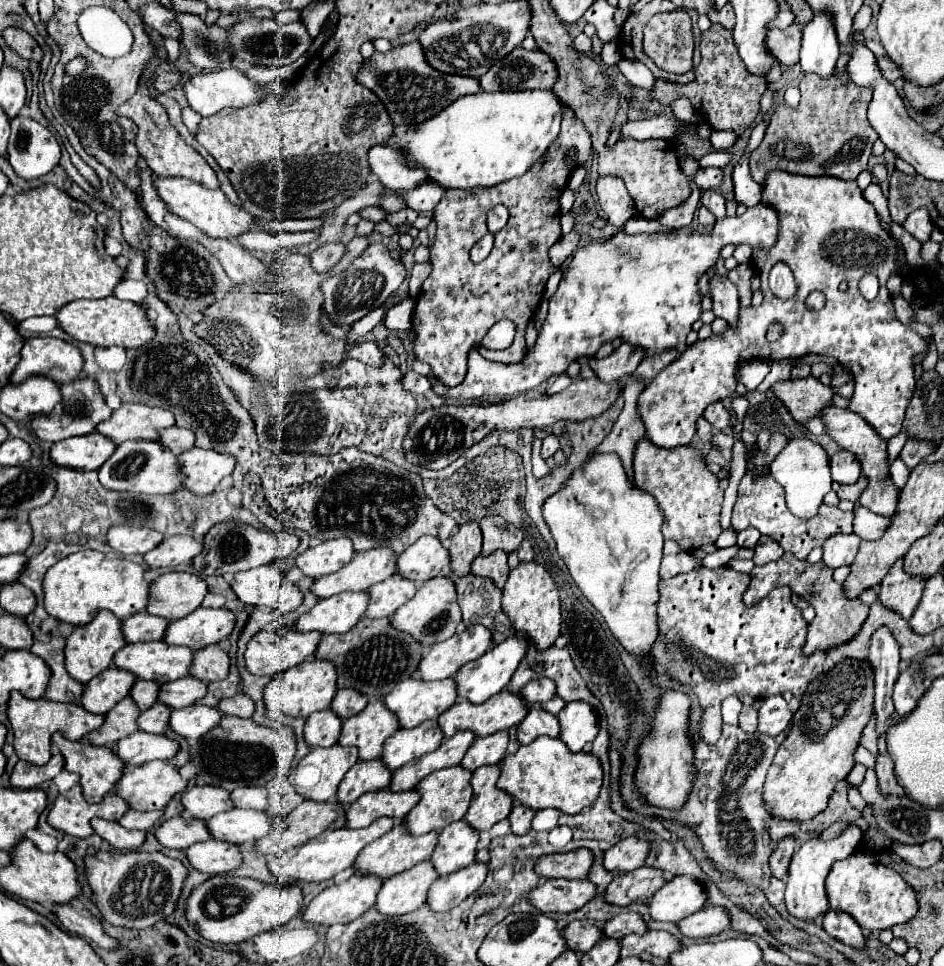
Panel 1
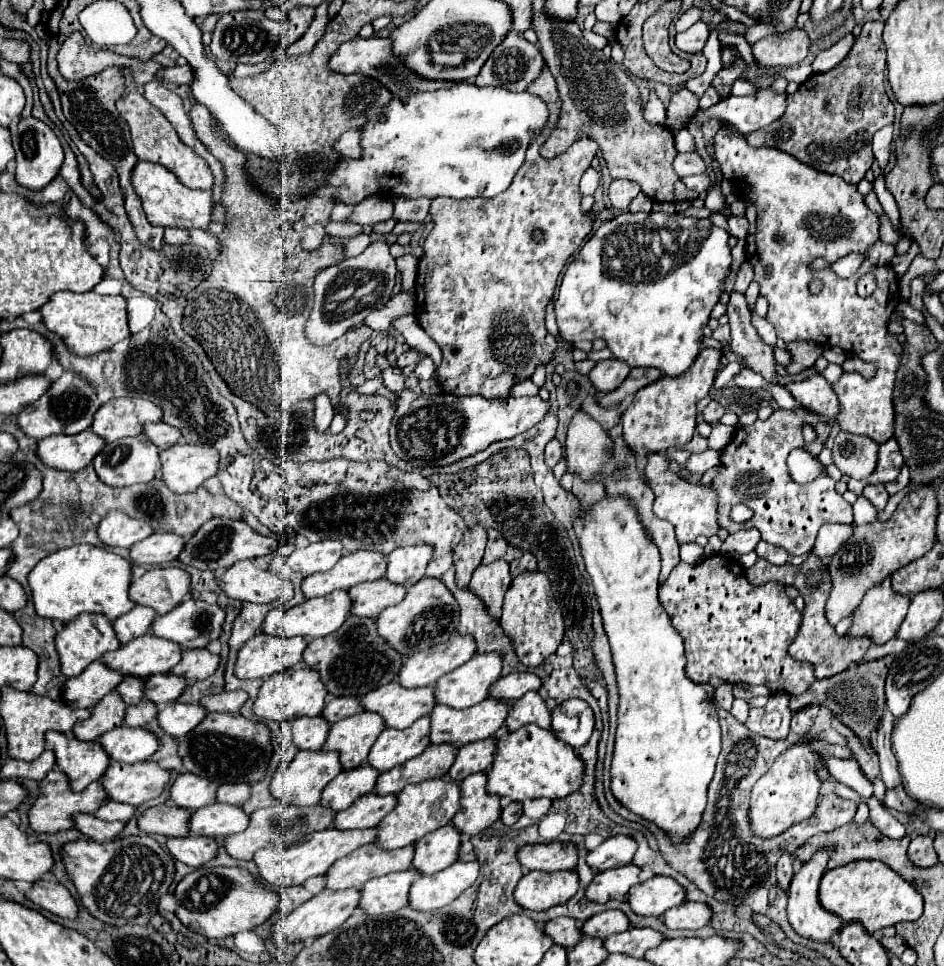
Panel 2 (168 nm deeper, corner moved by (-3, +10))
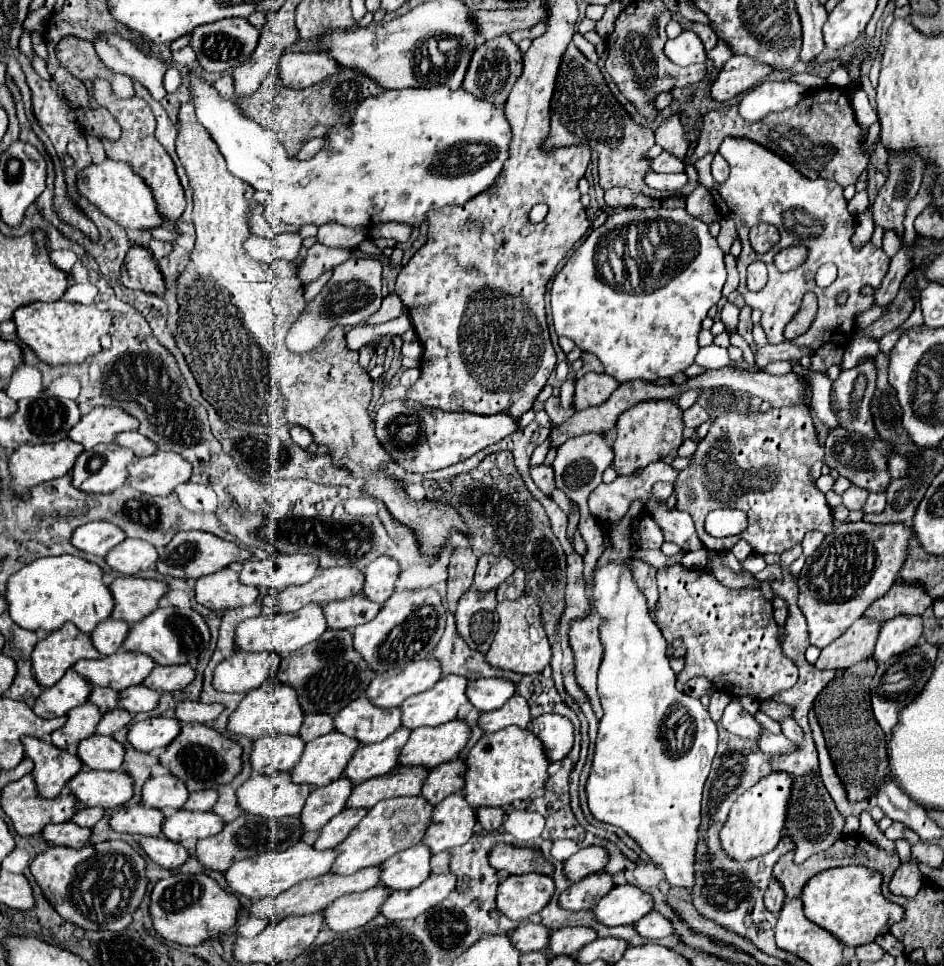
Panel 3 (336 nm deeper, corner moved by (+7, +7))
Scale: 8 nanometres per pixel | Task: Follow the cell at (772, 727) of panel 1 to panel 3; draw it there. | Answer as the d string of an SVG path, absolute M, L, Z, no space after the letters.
M732 700L726 706L724 716L722 716L720 722L728 732L732 732L732 734L736 734L740 738L750 738L750 740L756 738L758 740L762 736L762 732L764 732L762 724L752 714L748 714L738 700Z

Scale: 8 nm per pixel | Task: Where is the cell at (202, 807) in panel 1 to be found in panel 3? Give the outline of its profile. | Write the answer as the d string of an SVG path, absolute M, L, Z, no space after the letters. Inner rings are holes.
M172 774L150 778L142 788L142 804L150 808L184 808L190 792L182 780L176 780ZM162 804L176 804L176 806L162 806Z

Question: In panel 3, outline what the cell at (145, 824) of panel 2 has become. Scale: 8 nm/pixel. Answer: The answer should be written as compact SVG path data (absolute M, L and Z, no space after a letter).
M142 804L122 808L110 818L110 828L116 832L136 834L136 836L162 836L164 814Z

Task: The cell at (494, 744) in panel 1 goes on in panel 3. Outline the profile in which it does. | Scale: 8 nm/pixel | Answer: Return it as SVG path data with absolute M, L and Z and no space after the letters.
M464 758L450 760L446 764L440 764L438 768L430 770L430 776L422 788L422 796L430 804L442 802L446 796L452 792L458 792L464 788L464 778L466 778L466 762Z

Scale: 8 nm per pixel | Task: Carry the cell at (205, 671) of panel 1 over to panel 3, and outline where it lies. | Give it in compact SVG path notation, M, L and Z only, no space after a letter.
M176 664L176 666L154 666L150 676L142 682L148 688L160 690L160 692L176 692L186 688L194 680L196 672L190 664Z

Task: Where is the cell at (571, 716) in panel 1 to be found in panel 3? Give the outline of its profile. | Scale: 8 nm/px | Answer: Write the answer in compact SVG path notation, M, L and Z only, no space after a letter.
M542 714L532 722L534 734L542 740L550 762L562 760L574 744L574 726L566 716Z

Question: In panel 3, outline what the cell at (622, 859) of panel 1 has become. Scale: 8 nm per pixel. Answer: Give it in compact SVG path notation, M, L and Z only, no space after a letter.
M588 846L570 856L564 862L564 870L572 882L578 882L590 874L602 872L606 864L608 864L608 850L604 846Z

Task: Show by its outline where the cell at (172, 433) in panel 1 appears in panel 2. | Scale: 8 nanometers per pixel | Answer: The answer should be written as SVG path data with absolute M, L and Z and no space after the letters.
M152 423L152 425L144 425L142 433L146 435L148 441L152 441L158 449L168 449L170 445L174 445L180 439L180 431L176 427L164 425L160 423Z

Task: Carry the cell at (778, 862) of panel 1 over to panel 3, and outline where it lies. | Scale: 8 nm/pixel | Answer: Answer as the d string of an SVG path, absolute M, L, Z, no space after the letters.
M772 878L772 880L770 880L770 886L768 886L766 894L764 894L764 904L766 904L766 908L776 914L776 912L782 908L784 898L786 898L786 896L784 896L782 884L780 884L776 878Z

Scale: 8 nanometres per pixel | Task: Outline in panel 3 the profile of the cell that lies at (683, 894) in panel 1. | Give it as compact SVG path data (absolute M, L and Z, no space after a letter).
M624 884L624 886L614 886L594 906L592 912L602 924L622 926L622 924L636 924L652 908L654 908L654 900L648 892L640 890L638 886Z

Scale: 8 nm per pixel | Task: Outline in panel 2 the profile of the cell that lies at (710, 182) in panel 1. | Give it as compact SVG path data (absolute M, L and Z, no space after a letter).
M678 153L676 159L674 159L674 169L680 177L706 173L706 165L704 165L704 161L700 159L698 153Z

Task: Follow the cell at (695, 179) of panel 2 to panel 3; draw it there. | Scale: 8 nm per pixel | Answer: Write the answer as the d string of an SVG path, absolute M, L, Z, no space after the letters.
M648 172L646 174L646 184L656 190L670 190L678 192L686 186L688 176L686 174L658 174L658 172Z

